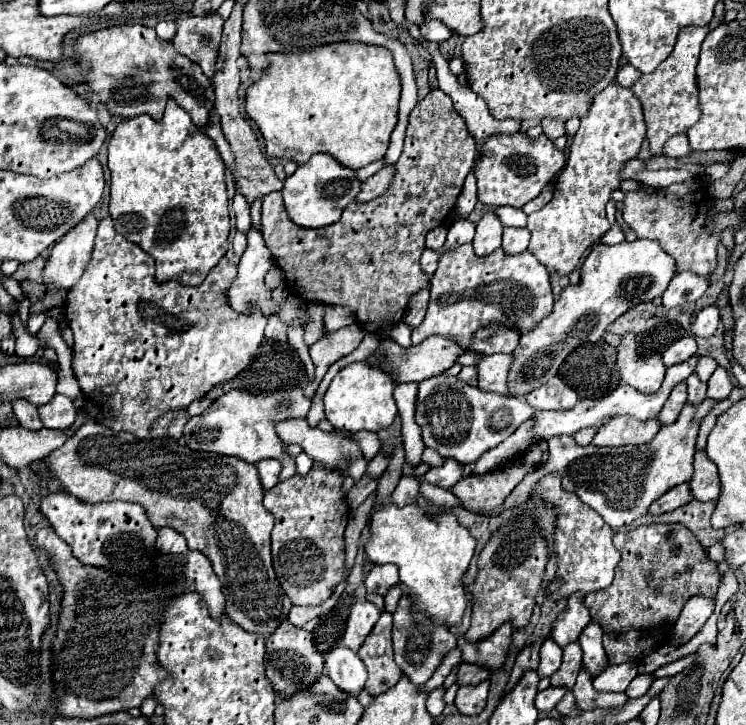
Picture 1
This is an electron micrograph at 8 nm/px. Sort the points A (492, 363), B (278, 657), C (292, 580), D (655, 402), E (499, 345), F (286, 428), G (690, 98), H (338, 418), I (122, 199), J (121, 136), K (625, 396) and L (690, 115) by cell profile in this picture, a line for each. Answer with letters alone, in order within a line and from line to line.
A
B
C
D K
E
F
G L
H
I J

